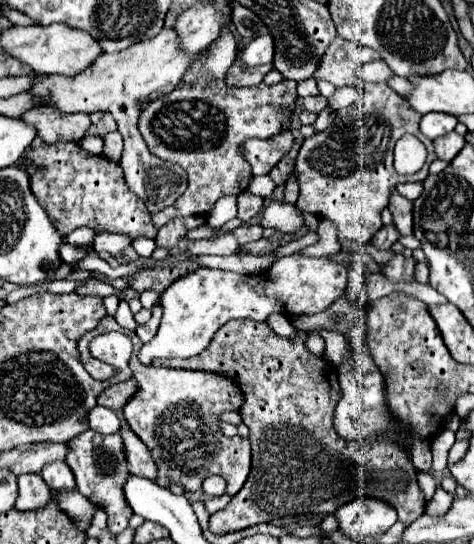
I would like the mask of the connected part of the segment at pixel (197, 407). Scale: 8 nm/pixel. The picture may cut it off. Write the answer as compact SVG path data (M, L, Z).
M129 332L129 338L133 340L133 356L129 366L133 370L133 378L137 380L137 392L123 406L123 416L155 460L155 482L161 488L181 484L185 492L193 492L201 490L207 476L221 476L227 482L227 494L235 496L249 476L251 448L247 438L223 436L219 428L219 416L223 412L239 410L243 404L233 380L211 376L201 370L143 366L137 356L141 350L141 340L135 332Z

